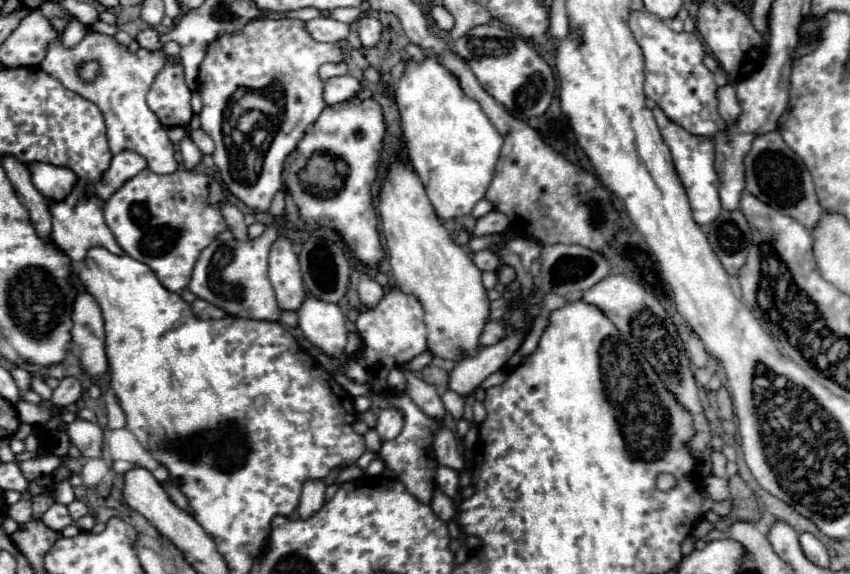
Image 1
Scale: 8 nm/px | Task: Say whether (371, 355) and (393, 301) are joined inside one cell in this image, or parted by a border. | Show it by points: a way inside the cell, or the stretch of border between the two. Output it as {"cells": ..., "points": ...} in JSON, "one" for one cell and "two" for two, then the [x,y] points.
{"cells":"one","points":[[395,347]]}

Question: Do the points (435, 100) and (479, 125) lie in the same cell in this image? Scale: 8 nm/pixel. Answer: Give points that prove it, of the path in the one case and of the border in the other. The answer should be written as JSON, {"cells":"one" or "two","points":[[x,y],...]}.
{"cells":"one","points":[[446,89]]}

